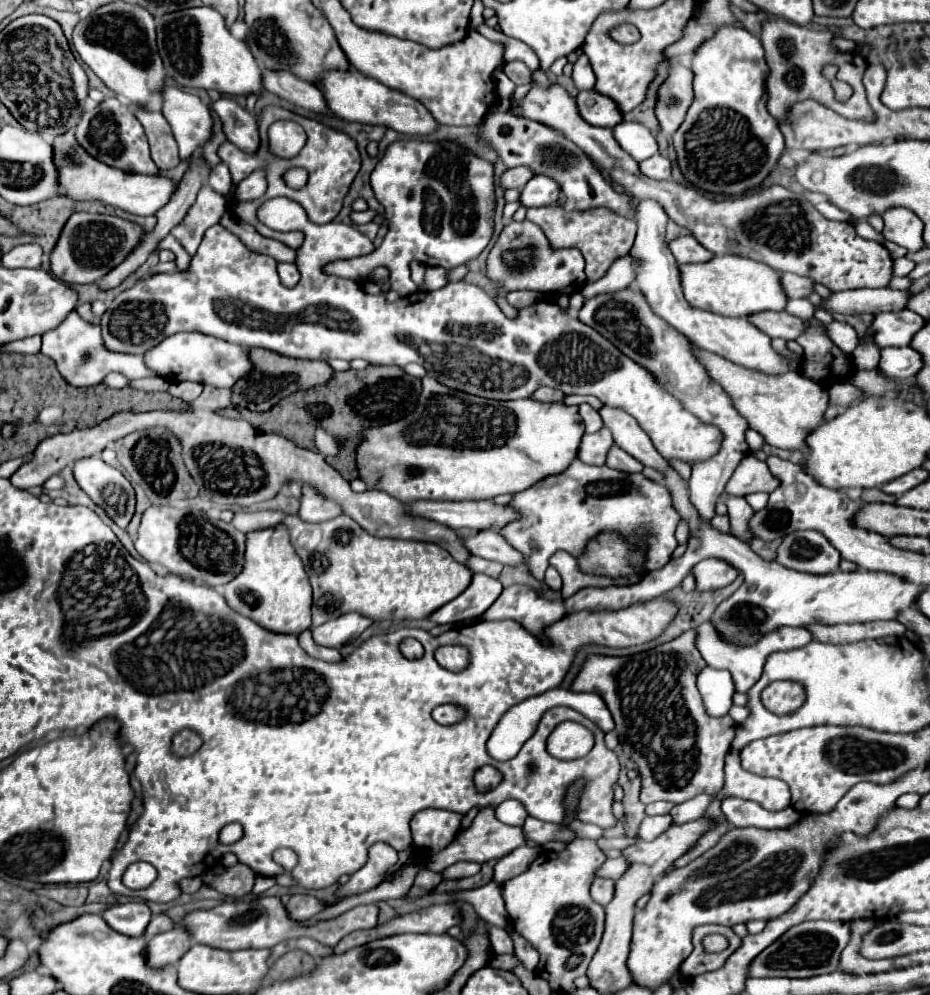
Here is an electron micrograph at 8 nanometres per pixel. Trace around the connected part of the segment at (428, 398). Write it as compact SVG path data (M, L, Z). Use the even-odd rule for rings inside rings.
M426 376L426 378L422 378L422 394L420 394L416 410L412 414L408 414L406 418L398 420L398 422L392 422L392 424L380 426L380 428L368 428L364 432L364 442L358 446L356 462L358 462L360 478L364 482L368 482L370 486L376 486L378 490L388 492L390 496L398 498L404 504L408 504L412 500L470 500L470 498L482 500L482 498L496 498L500 494L522 492L524 488L530 488L530 486L538 484L546 476L556 476L556 474L564 472L570 466L570 462L578 456L578 446L580 446L582 436L584 436L584 424L582 424L582 418L578 416L578 406L566 406L564 402L546 404L546 402L538 402L538 400L532 400L532 398L510 400L510 402L486 400L486 398L478 398L478 396L472 396L472 394L466 394L466 392L446 388L438 380Z

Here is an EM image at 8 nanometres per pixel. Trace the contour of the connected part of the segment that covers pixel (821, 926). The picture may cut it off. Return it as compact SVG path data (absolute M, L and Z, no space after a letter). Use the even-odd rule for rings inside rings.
M814 920L792 926L782 938L770 944L750 966L750 976L754 978L810 978L826 972L836 972L840 966L840 954L850 940L848 922Z

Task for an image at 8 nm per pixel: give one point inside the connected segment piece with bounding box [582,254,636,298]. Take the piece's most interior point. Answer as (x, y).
(622, 273)

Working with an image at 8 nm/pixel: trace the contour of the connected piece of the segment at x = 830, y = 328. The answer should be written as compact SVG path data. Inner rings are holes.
M834 320L834 322L826 324L826 334L846 354L852 354L854 348L858 346L858 342L860 342L856 330L850 324L846 324L846 322L836 322Z

